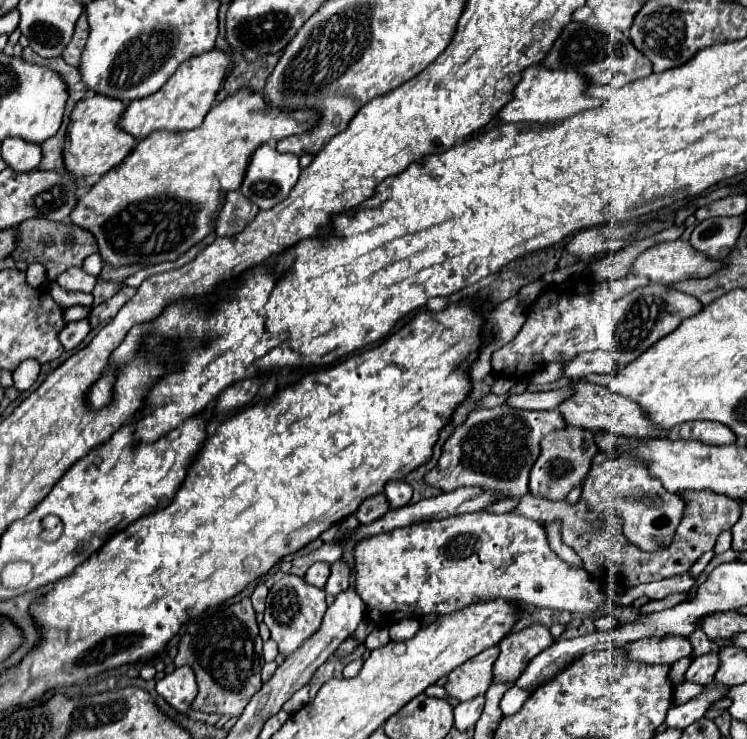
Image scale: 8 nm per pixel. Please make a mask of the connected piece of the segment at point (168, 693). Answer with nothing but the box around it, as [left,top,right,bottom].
[155,665,197,715]

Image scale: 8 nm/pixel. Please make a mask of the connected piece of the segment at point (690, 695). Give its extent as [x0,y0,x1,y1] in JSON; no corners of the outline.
[673,681,705,705]

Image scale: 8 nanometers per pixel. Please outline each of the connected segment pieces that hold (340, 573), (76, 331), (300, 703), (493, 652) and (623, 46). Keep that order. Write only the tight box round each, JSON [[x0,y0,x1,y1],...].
[[325,561,351,597],[59,317,91,351],[282,684,309,714],[445,647,499,703],[539,21,653,87]]

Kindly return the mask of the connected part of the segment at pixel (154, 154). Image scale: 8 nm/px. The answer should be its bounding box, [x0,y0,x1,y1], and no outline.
[69,89,317,267]

